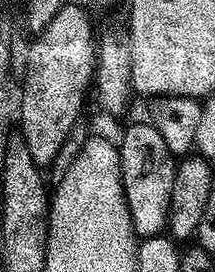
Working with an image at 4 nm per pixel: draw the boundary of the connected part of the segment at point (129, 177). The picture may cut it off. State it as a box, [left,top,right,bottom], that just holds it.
[118,122,177,239]

